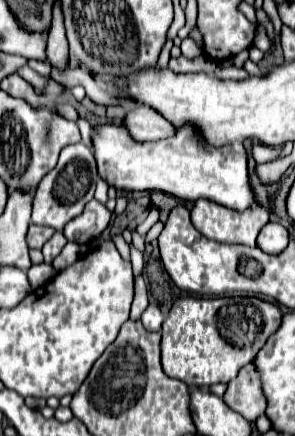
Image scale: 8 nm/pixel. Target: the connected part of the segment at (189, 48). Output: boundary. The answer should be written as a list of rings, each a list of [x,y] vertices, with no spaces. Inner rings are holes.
[[[187,36],[187,38],[181,42],[181,52],[183,52],[187,58],[197,58],[197,56],[201,54],[201,48],[197,46],[197,42],[195,42],[191,36]]]

